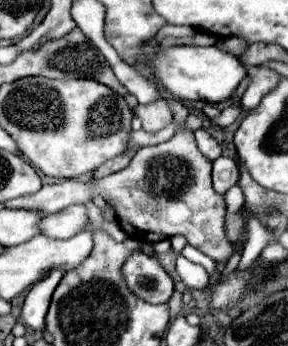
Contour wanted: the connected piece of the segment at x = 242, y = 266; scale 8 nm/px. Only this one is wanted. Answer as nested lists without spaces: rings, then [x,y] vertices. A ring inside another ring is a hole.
[[[248,218],[246,222],[246,244],[244,244],[244,252],[242,252],[242,260],[238,264],[238,272],[248,270],[254,260],[260,256],[262,248],[270,242],[270,232],[266,232],[266,228],[262,224],[252,224],[252,218]]]

